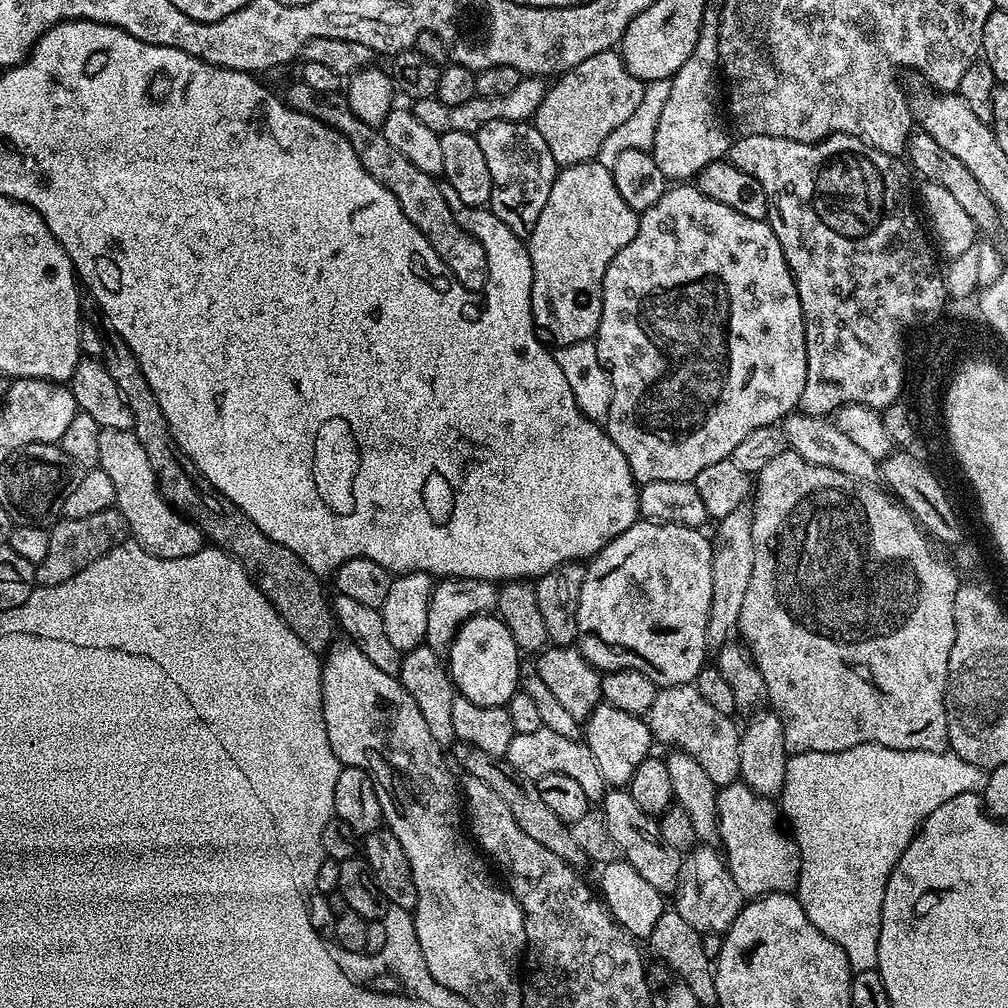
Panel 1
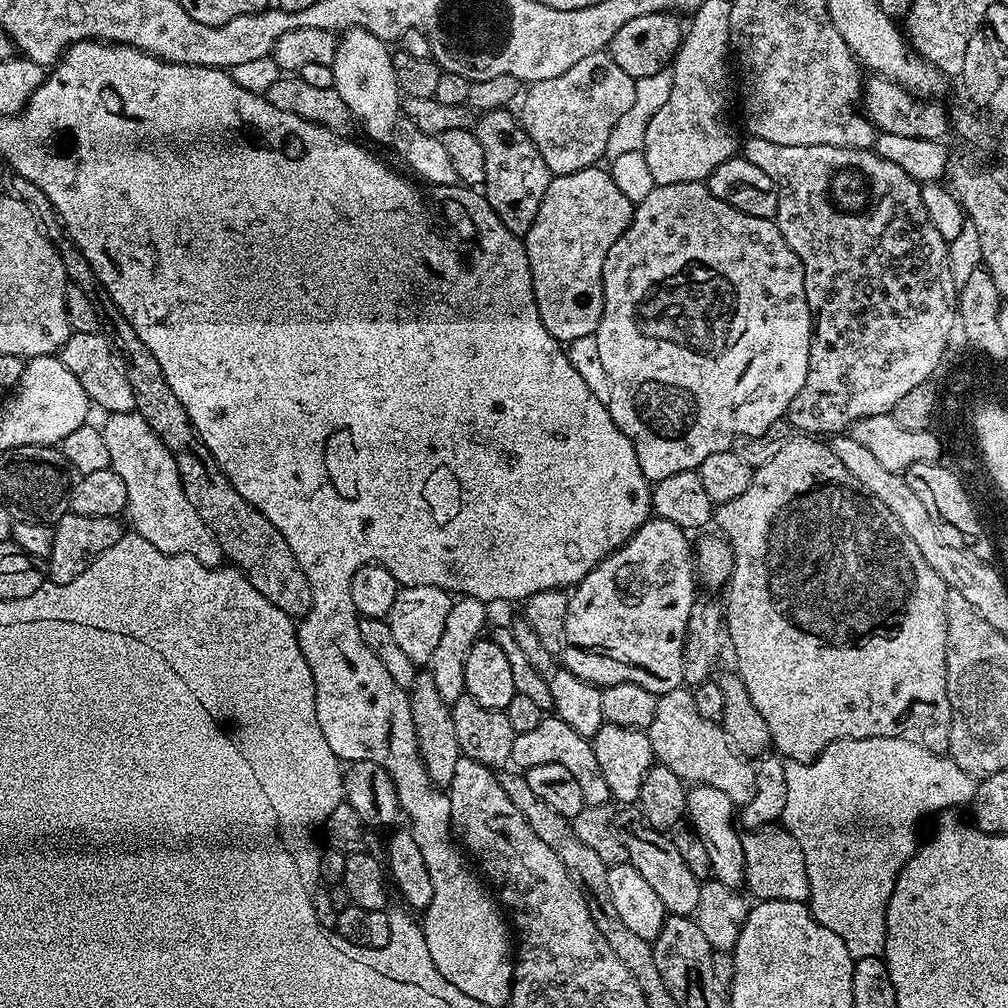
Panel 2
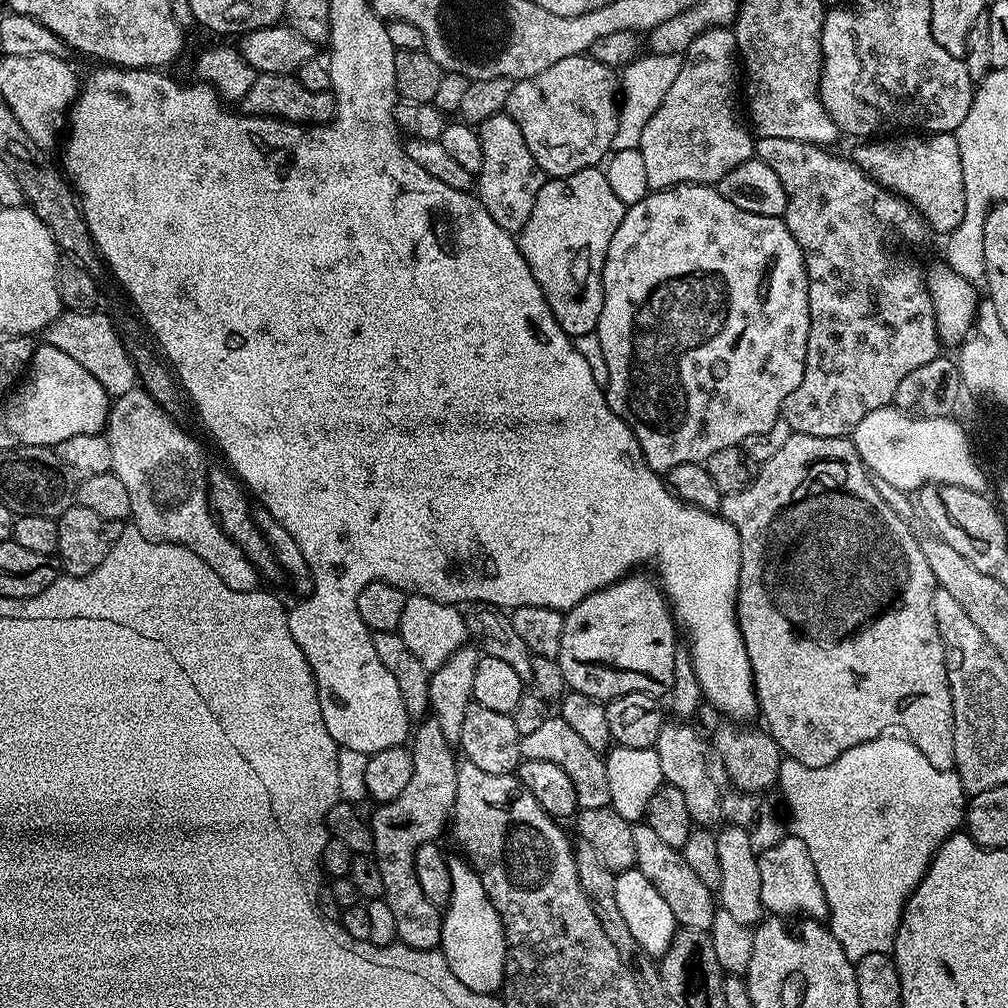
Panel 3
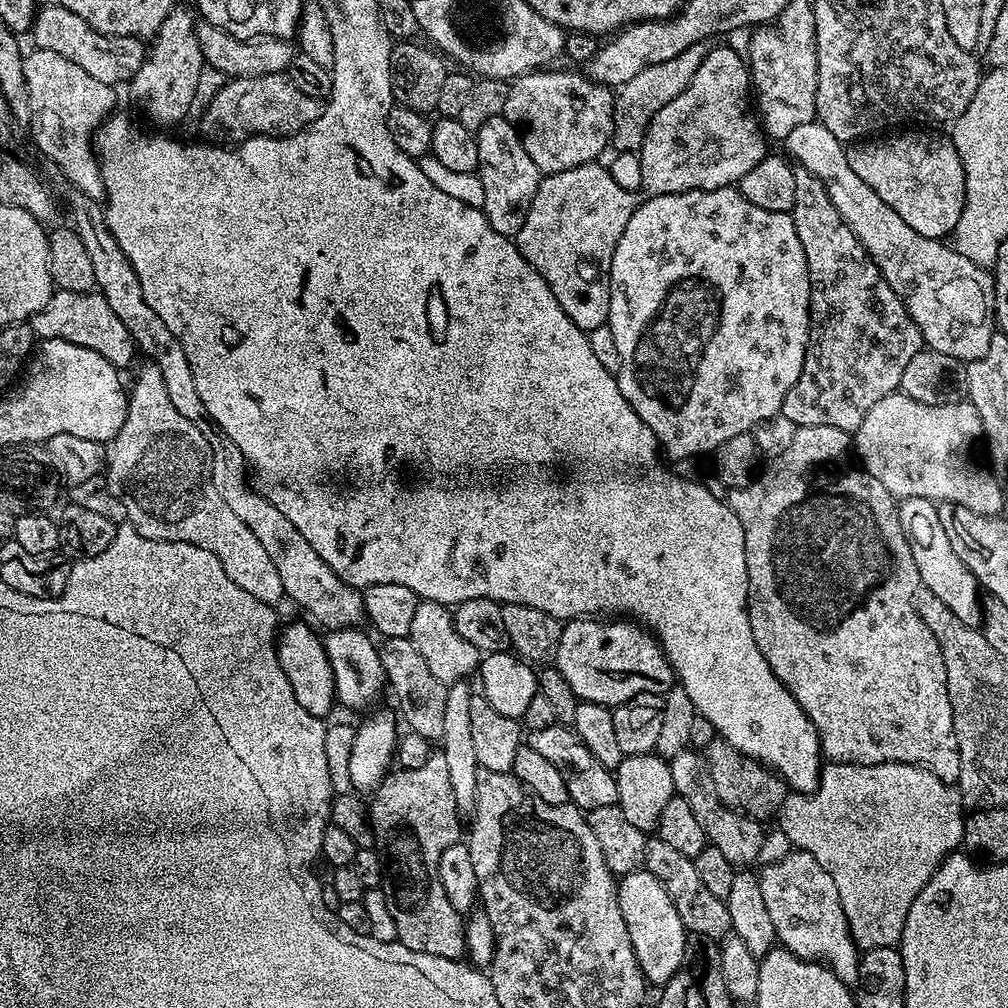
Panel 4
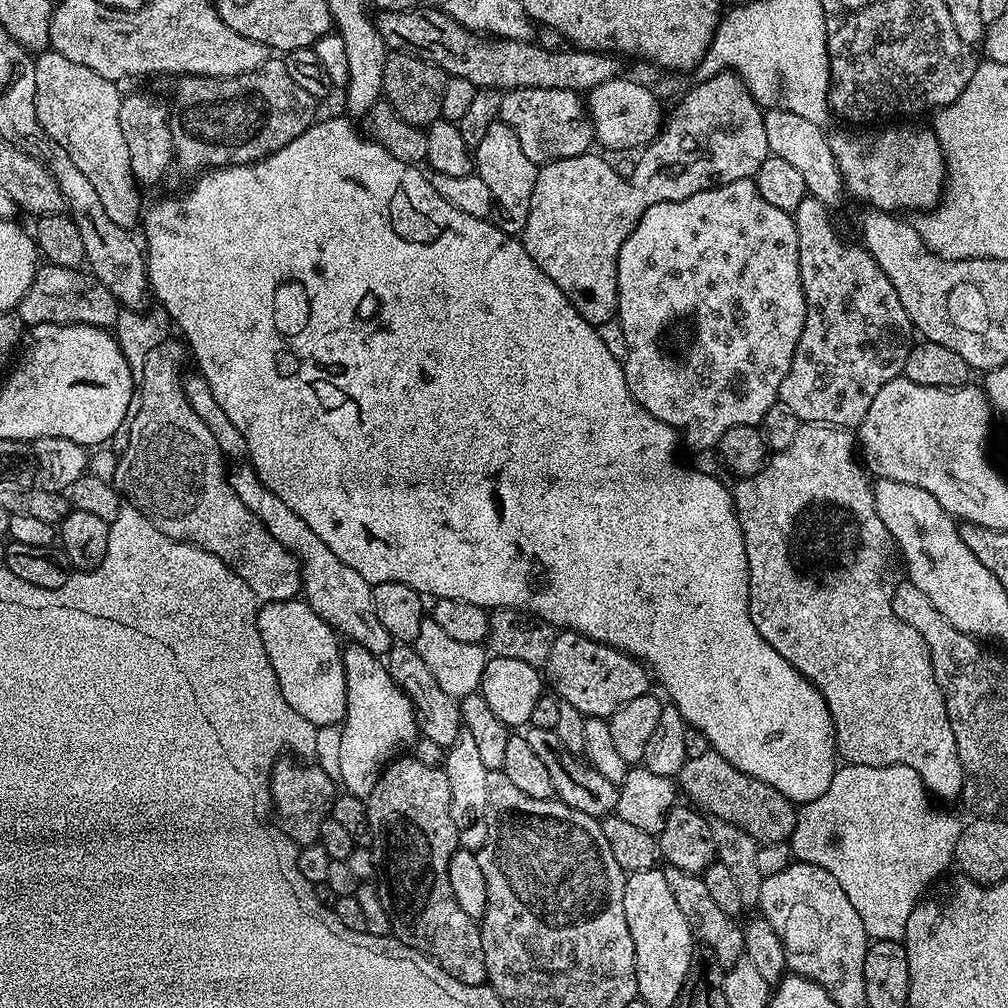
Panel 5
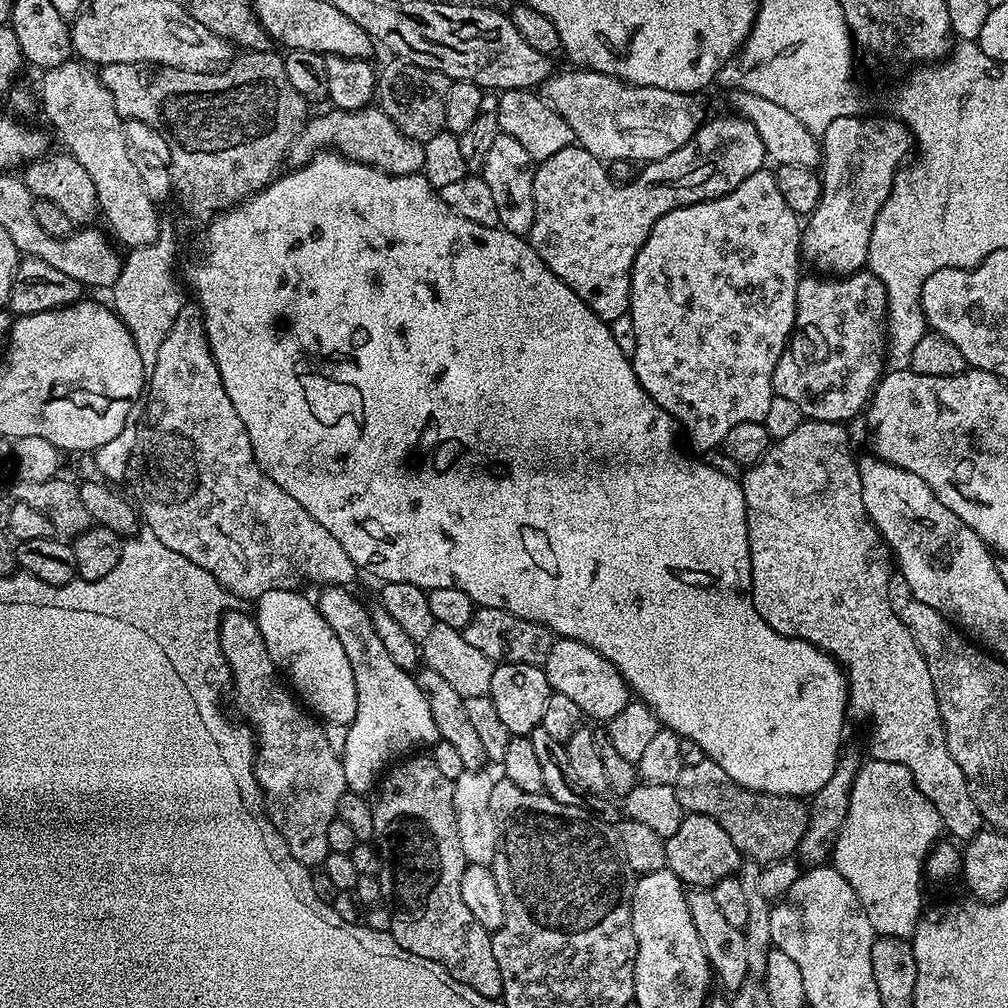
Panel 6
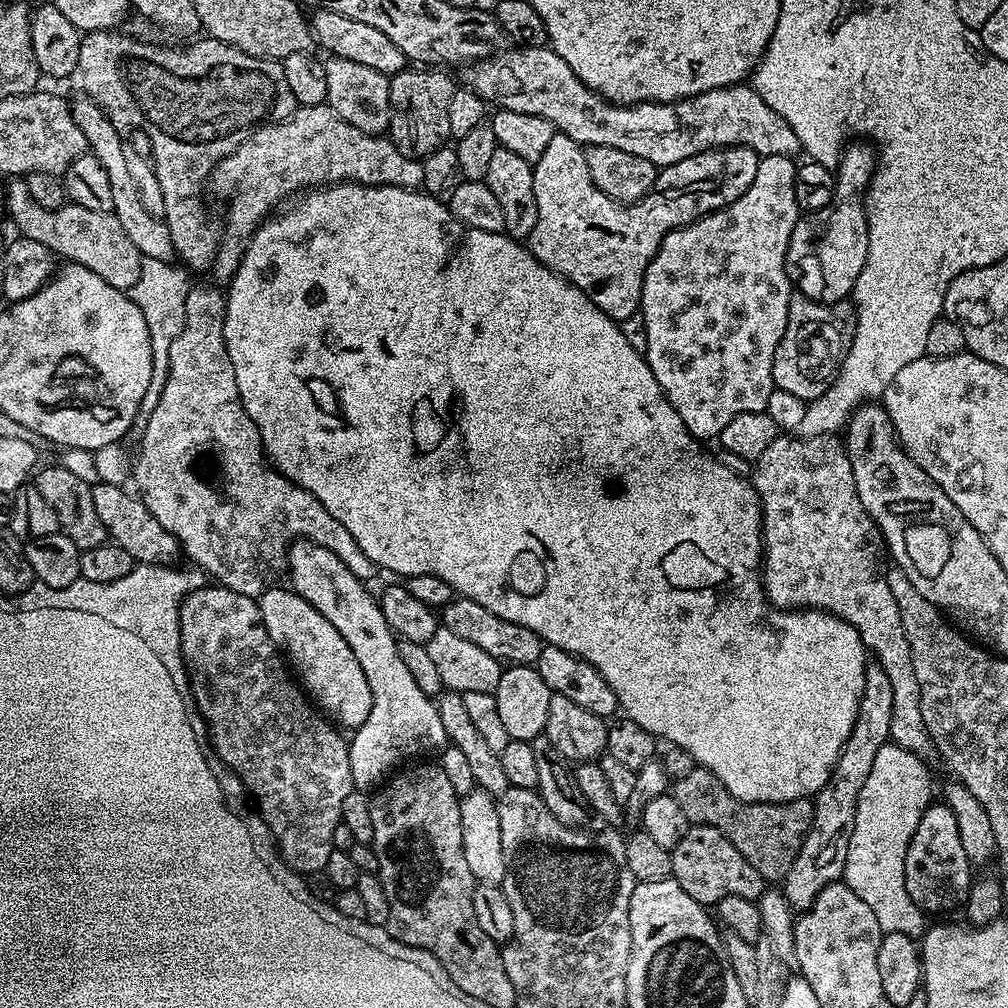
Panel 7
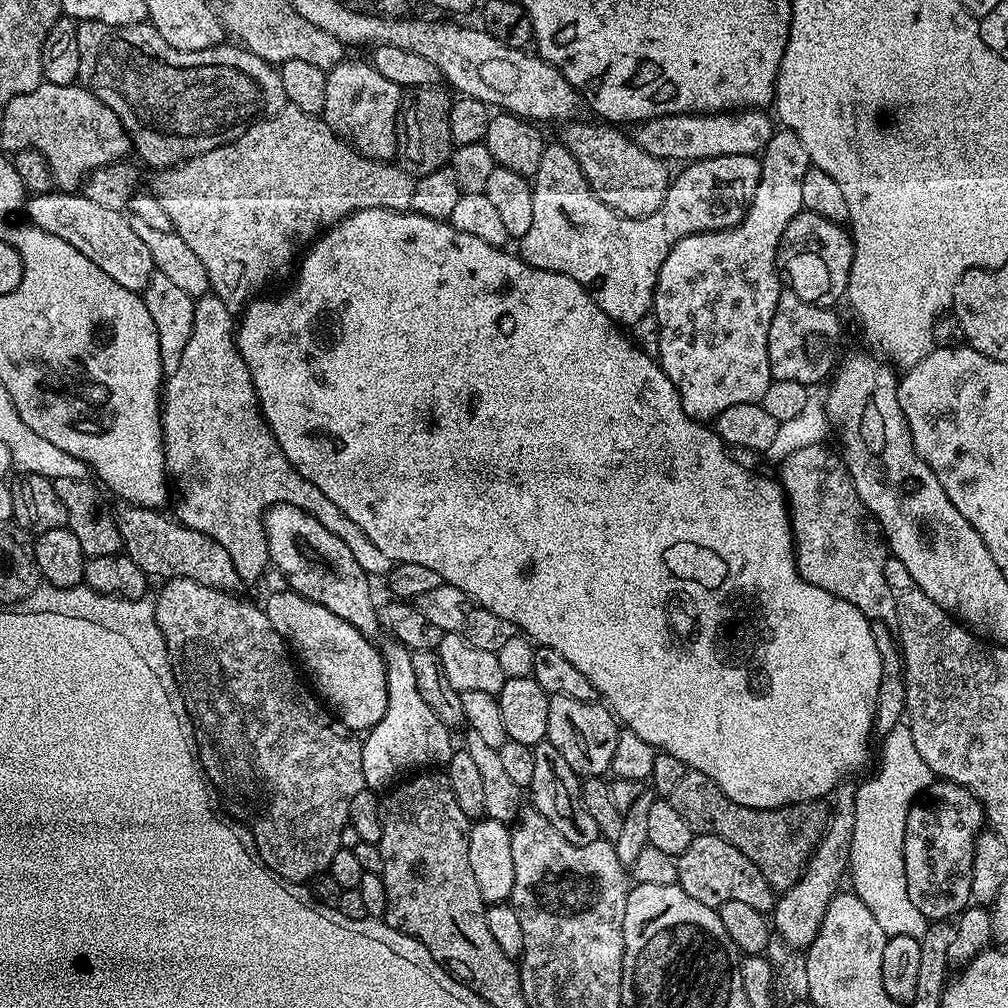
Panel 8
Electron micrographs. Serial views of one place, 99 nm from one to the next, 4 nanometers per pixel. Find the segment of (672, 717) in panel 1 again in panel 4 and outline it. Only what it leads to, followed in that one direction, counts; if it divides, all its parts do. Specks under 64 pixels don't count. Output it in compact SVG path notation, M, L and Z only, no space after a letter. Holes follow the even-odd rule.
M685 750L671 757L670 774L674 778L674 790L676 795L682 797L690 810L694 810L694 818L698 818L702 830L708 835L708 844L713 848L722 850L726 854L726 862L730 862L737 870L747 869L758 861L758 849L762 847L762 838L766 828L763 823L749 816L743 816L733 808L728 808L703 779L699 780L692 772L703 773L706 768L706 760L699 751Z

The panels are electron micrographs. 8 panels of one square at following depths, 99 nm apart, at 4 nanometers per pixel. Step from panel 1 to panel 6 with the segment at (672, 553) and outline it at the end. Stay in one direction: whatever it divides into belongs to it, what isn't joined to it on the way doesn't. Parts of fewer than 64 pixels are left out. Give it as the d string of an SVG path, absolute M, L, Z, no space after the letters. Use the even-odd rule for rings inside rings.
M553 639L550 654L543 667L553 692L563 694L574 701L574 706L585 717L607 722L630 703L630 689L622 674L598 650L577 640Z

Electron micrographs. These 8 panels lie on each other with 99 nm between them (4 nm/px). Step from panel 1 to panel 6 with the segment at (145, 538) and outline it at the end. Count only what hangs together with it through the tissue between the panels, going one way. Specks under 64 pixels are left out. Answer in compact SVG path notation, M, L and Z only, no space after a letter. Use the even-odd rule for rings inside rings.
M185 305L184 309L178 312L174 325L158 349L158 362L154 362L154 370L146 380L147 400L148 405L144 408L144 421L141 422L140 429L136 432L132 453L128 456L128 488L132 491L131 499L143 523L154 534L154 538L162 542L162 546L170 546L170 550L182 554L182 558L190 558L190 562L214 574L214 578L218 578L220 585L226 591L231 592L233 597L240 599L241 596L248 602L255 602L259 596L270 590L299 589L303 580L324 580L320 582L327 582L332 586L352 586L356 576L358 577L358 569L356 563L350 558L350 554L342 550L342 546L330 534L330 530L314 522L314 518L310 518L310 514L306 514L306 510L302 510L302 506L298 506L298 502L294 502L294 498L290 498L290 494L286 494L286 490L282 490L282 486L274 483L258 466L254 458L254 450L250 446L250 434L246 434L246 426L242 426L242 418L238 418L234 405L226 395L226 386L222 386L222 378L218 374L209 340L206 338L203 313L195 305Z

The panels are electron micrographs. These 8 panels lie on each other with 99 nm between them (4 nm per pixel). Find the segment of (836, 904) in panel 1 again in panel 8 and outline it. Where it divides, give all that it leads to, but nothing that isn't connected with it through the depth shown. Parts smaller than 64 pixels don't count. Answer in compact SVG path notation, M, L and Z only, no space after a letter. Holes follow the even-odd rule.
M901 722L890 730L890 734L882 737L880 748L880 765L876 773L863 785L856 789L856 813L854 814L854 838L852 849L848 855L850 877L852 876L851 891L856 893L866 906L870 906L870 914L878 918L878 926L887 936L909 936L919 940L926 934L930 921L910 902L910 894L906 890L906 866L904 865L904 839L906 838L906 818L913 804L920 799L922 793L934 783L930 766L922 762L922 754L914 746L914 734L910 734L907 723Z

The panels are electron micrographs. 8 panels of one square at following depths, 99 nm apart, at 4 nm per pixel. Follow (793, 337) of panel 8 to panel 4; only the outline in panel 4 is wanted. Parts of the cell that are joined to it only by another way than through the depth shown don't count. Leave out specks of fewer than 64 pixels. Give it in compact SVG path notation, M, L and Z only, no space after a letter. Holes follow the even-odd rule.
M799 166L794 172L794 206L791 218L794 230L798 230L798 242L802 242L806 254L806 266L810 278L810 306L808 307L808 345L802 374L798 374L798 382L790 386L790 394L780 407L780 415L790 418L801 428L806 426L834 426L838 430L855 434L870 414L870 406L882 402L891 392L899 389L902 374L910 363L910 358L918 354L924 339L910 318L908 306L894 294L890 282L878 270L878 266L868 256L868 252L854 238L850 226L842 222L842 214L834 210L834 202L830 202L830 194L810 174L810 170Z

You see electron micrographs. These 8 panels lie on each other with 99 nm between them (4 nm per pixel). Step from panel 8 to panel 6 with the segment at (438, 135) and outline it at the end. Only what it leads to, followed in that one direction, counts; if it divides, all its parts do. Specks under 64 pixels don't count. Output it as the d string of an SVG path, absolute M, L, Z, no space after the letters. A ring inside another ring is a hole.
M399 58L389 59L389 64L379 69L376 77L376 95L380 107L411 140L426 141L434 138L434 134L445 131L446 94L449 78L446 74L438 74L438 70L426 70L422 66L414 66Z

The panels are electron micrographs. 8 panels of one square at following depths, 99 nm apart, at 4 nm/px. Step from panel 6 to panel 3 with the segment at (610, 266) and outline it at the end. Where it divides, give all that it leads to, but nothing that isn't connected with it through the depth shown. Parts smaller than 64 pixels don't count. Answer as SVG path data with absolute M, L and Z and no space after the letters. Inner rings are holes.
M728 26L706 29L702 35L696 36L692 45L688 47L688 51L683 57L680 69L678 70L678 78L674 78L674 86L670 86L666 98L662 98L662 106L658 106L658 110L654 110L654 118L650 118L650 122L646 122L646 126L642 130L639 150L642 158L646 158L646 178L648 179L649 189L674 188L677 184L710 184L714 186L726 174L730 174L730 170L734 170L734 166L742 166L742 162L753 159L753 133L749 131L746 124L746 129L744 129L743 122L736 117L736 72L738 76L738 60L736 55L736 33ZM599 167L578 170L569 176L545 179L542 190L538 190L534 210L530 210L526 226L518 233L518 255L526 258L530 274L534 274L558 326L562 326L567 336L575 338L596 330L604 301L606 250L610 250L610 238L614 238L618 222L622 222L625 207L614 190L610 190L610 182L606 182Z

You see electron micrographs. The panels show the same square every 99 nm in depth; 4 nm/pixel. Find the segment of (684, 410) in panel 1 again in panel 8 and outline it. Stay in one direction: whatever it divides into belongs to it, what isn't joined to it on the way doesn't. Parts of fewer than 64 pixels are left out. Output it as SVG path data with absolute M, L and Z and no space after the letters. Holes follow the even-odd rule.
M787 130L773 131L770 142L764 148L759 161L760 181L754 190L754 198L750 202L747 214L733 228L718 230L717 232L699 232L693 236L683 236L672 247L670 254L666 254L666 262L662 262L662 270L658 274L658 282L656 283L656 296L652 299L652 312L660 327L659 366L670 378L670 382L674 382L674 386L680 395L680 400L684 403L686 414L690 418L701 422L715 421L716 415L722 410L730 410L730 406L761 403L766 390L772 385L773 381L772 371L770 370L770 358L768 357L768 335L770 334L770 318L774 318L774 310L778 306L778 298L782 291L780 272L776 269L776 251L788 223L797 214L804 211L802 178L806 178L806 170L810 167L810 161L806 154L806 146L800 141L798 134Z

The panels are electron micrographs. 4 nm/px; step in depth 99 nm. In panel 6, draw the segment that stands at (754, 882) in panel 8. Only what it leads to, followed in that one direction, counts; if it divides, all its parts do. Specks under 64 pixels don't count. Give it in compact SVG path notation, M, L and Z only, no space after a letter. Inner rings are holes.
M702 814L685 815L682 826L678 826L675 834L666 837L664 845L668 868L685 886L711 889L727 876L736 876L742 868L740 851L734 842L730 842L730 834L726 834L714 818L706 818Z

